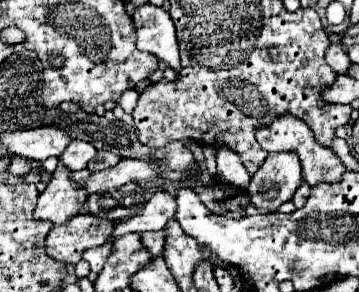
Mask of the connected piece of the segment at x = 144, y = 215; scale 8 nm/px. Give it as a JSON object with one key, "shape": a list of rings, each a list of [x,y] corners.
{"shape":[[[158,191],[144,207],[138,215],[116,223],[112,235],[108,237],[108,243],[112,243],[112,239],[126,235],[126,233],[144,233],[144,231],[160,231],[164,229],[166,221],[170,217],[176,215],[176,199],[170,193]]]}

